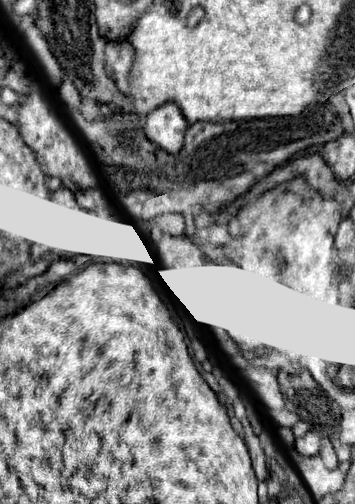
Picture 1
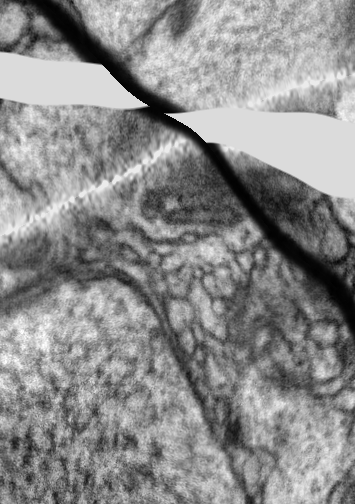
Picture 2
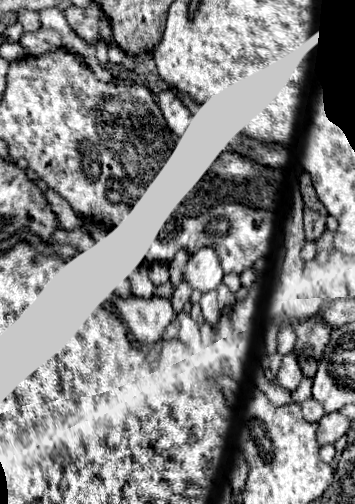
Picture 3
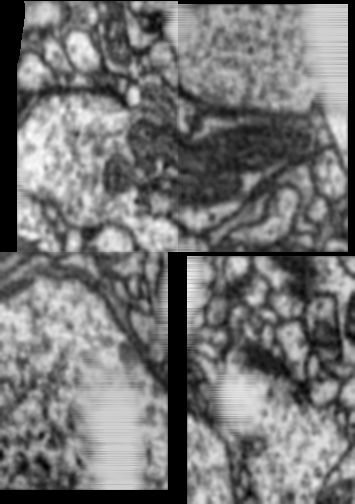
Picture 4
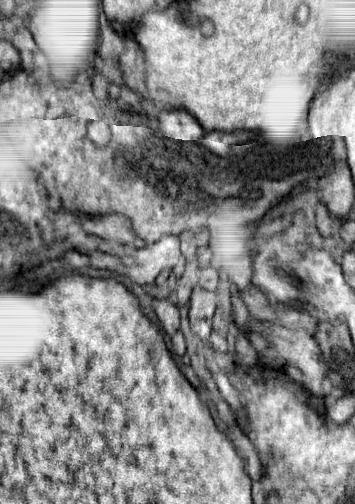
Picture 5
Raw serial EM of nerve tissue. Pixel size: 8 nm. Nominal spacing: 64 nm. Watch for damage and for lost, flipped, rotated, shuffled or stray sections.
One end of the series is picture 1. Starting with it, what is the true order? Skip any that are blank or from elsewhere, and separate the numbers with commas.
1, 5, 4, 2, 3

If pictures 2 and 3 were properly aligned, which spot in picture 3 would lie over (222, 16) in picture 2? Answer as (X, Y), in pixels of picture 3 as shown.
(221, 23)

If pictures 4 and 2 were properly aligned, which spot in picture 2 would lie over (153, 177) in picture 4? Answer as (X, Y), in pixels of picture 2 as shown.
(169, 209)

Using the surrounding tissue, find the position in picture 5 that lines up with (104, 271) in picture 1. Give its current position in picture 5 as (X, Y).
(90, 287)

